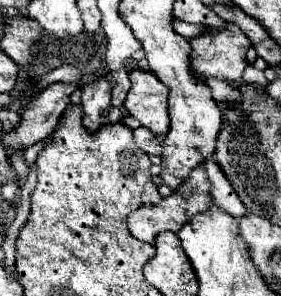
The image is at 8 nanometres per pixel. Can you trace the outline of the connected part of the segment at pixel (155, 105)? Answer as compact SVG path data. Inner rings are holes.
M148 70L130 72L132 88L124 100L124 108L130 116L140 120L152 134L162 136L168 132L168 88Z

